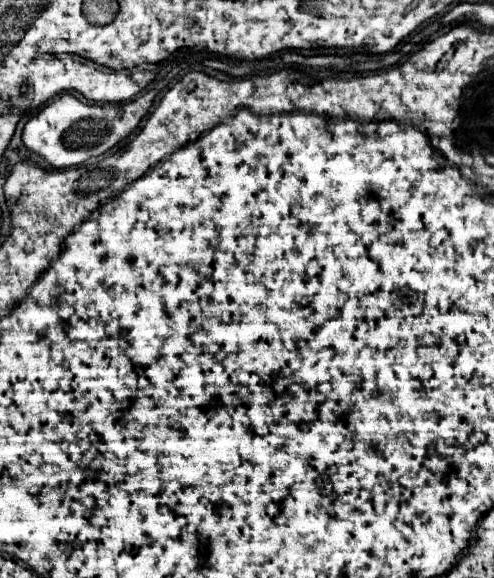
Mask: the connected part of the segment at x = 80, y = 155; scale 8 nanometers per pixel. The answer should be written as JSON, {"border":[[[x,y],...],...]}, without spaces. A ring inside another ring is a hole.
{"border":[[[149,92],[139,94],[135,100],[123,104],[83,104],[71,94],[65,94],[47,104],[37,116],[33,116],[23,128],[23,144],[41,156],[51,168],[69,168],[85,164],[89,158],[103,156],[119,140],[127,138],[151,108],[153,96]]]}

